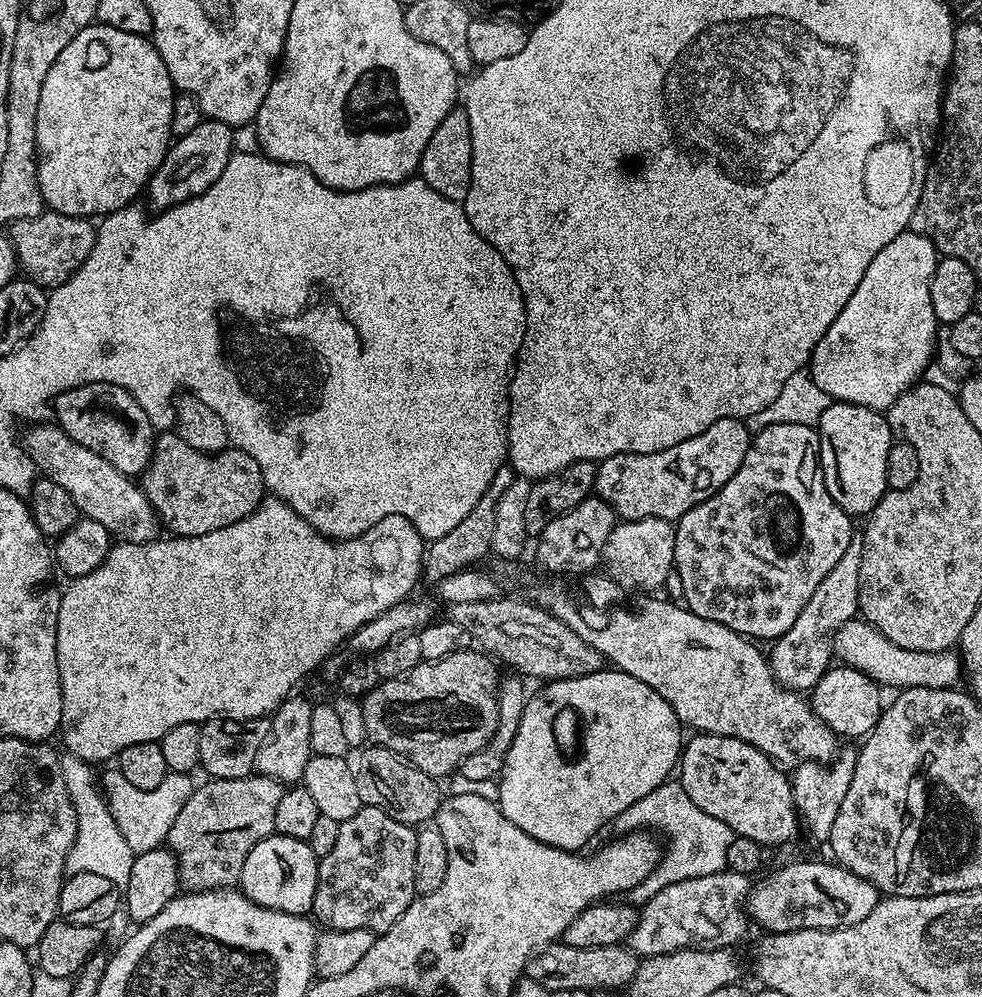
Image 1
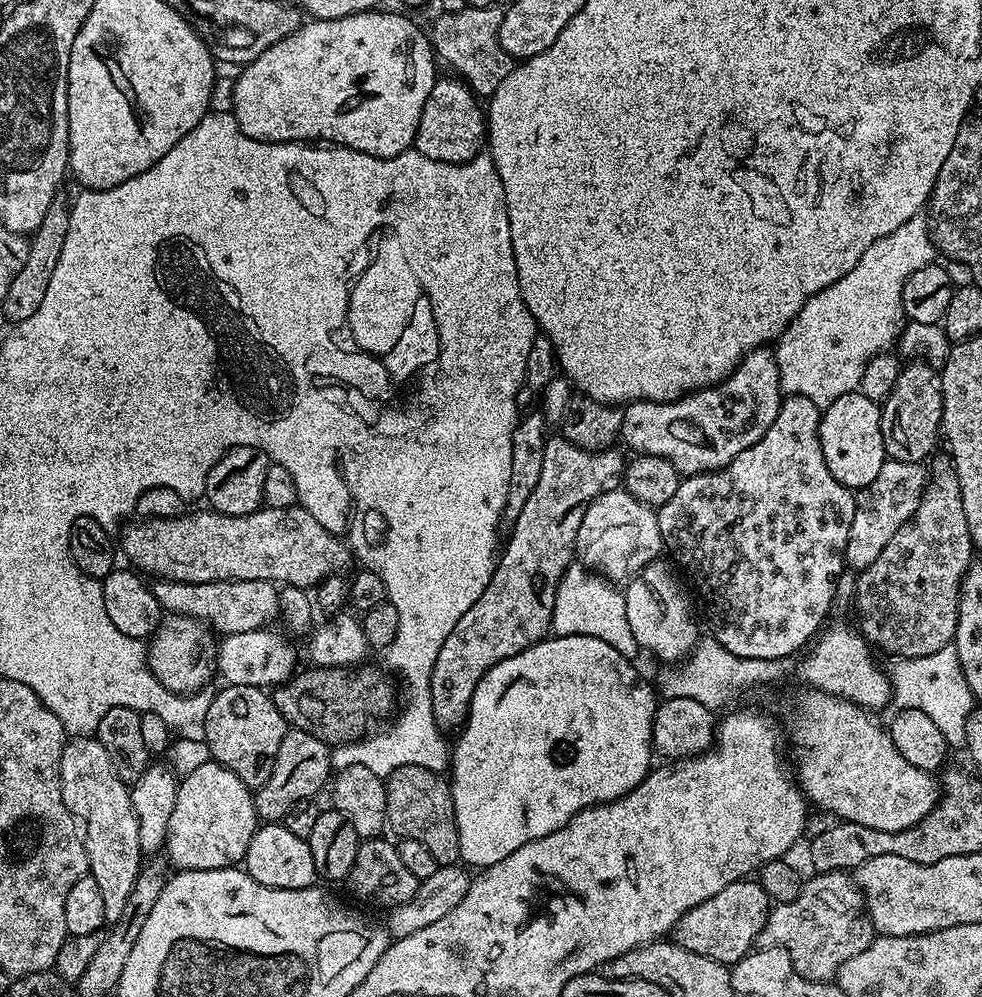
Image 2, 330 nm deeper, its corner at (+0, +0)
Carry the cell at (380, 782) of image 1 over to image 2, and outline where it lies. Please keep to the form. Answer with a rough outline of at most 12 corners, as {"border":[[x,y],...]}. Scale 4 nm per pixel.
{"border":[[400,766],[385,779],[387,827],[439,867],[460,860],[451,785]]}

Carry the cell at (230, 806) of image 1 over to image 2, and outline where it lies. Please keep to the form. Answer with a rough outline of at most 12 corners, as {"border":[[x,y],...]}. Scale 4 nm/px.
{"border":[[289,727],[257,817],[283,821],[333,772],[330,745]]}

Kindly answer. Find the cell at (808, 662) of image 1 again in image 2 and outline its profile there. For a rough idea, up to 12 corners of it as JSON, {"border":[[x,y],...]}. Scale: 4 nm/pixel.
{"border":[[885,459],[855,493],[849,569],[869,568],[916,515],[930,472]]}

